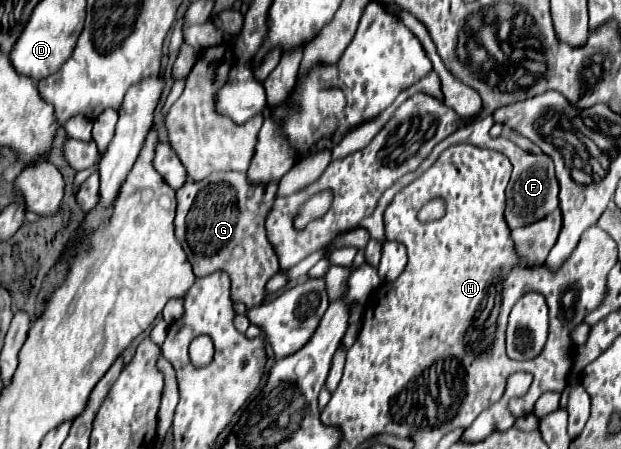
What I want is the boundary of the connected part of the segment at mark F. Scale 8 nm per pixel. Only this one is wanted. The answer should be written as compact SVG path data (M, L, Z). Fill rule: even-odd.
M491 117L487 119L473 119L471 123L467 123L465 127L457 129L453 135L449 135L447 139L443 139L435 149L433 153L425 159L425 163L421 163L421 167L413 173L407 173L405 177L401 177L391 189L387 189L387 193L383 193L373 217L369 217L369 221L363 221L361 227L365 227L369 233L371 233L371 239L375 241L387 241L385 237L385 225L383 225L383 213L387 209L387 205L393 201L393 197L403 189L407 187L409 183L413 183L413 179L421 177L433 163L435 159L449 147L449 145L459 145L459 143L473 143L473 145L479 145L479 147L487 147L487 149L495 149L499 153L503 153L505 157L509 157L511 165L513 165L513 175L511 175L511 181L507 185L507 207L505 207L505 215L507 215L507 225L509 229L517 229L517 227L525 227L525 225L531 225L535 221L541 221L545 219L549 213L553 213L557 207L559 207L559 185L557 185L557 179L555 179L555 171L553 171L553 161L549 155L531 155L527 151L523 151L521 147L517 147L513 141L509 141L507 137L499 135L499 137L491 137L489 135L489 127L493 125Z

